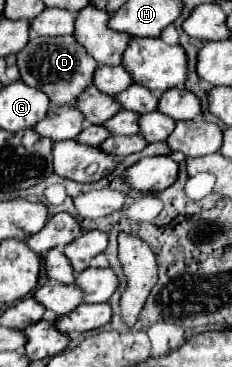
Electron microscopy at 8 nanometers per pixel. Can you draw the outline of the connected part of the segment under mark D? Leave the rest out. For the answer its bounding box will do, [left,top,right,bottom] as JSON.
[18,36,98,106]

